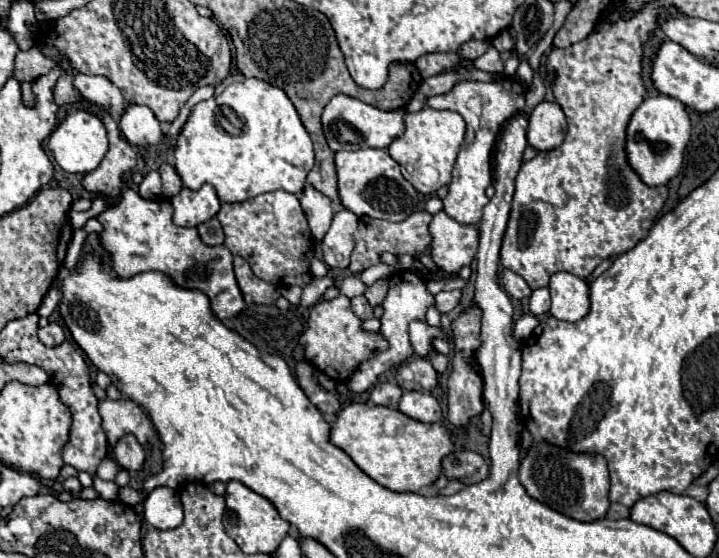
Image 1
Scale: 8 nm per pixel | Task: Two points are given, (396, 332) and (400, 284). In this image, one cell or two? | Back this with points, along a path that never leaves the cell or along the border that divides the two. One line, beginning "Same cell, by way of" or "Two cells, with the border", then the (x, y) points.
Same cell, by way of (406, 303)

